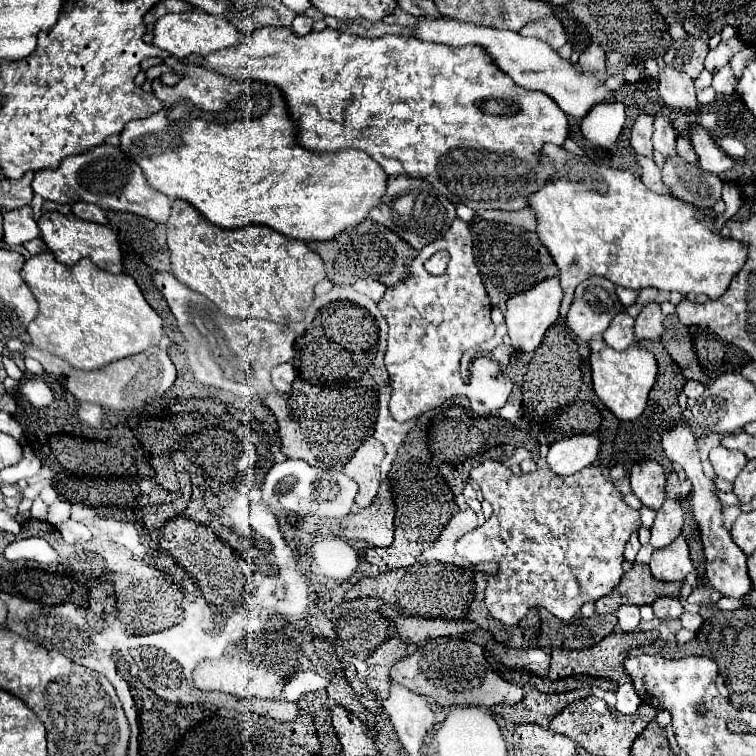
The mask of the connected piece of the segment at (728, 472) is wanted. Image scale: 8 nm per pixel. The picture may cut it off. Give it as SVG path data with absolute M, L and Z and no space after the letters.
M716 447L710 451L710 463L716 471L716 475L724 481L730 481L734 483L738 473L746 467L748 459L740 453L740 451L730 451L730 449L724 449L724 447Z

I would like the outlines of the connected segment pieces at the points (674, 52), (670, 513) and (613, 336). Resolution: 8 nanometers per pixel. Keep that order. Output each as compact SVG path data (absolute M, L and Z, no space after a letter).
M688 35L670 45L670 49L664 55L664 63L696 79L704 69L706 53L708 53L708 45L702 39L694 39L692 35Z
M666 499L664 505L656 511L656 519L650 529L650 533L652 533L650 545L654 549L664 549L682 533L683 526L684 511L681 503Z
M620 311L610 327L604 331L604 341L606 345L620 351L630 347L634 343L634 319L626 311Z

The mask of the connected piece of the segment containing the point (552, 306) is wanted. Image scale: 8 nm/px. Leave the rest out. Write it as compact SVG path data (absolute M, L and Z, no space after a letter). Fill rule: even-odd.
M550 277L550 279L544 279L542 283L534 285L530 291L524 291L522 295L508 299L506 325L508 325L508 335L512 339L512 347L515 352L528 353L540 346L546 329L552 323L556 323L556 319L558 319L558 309L560 309L562 297L564 297L564 291L562 291L560 279Z

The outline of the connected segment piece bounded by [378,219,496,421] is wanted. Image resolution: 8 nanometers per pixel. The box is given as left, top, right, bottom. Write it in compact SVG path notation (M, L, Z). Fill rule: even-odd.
M454 219L454 223L450 225L448 233L442 239L432 241L426 247L422 247L418 257L414 259L410 271L412 271L410 277L394 287L388 287L384 297L378 303L380 313L384 315L384 319L390 327L388 351L386 351L384 361L386 361L386 369L388 369L390 385L392 385L390 413L396 421L408 421L412 417L418 417L418 415L430 411L430 409L438 409L446 399L458 395L464 385L464 381L460 377L460 369L458 369L464 351L488 341L496 329L496 325L490 319L490 299L482 285L480 271L474 263L472 237L470 237L468 225L464 221ZM440 249L446 249L450 253L448 269L442 275L430 275L424 269L424 263L432 257L432 251L440 251Z

